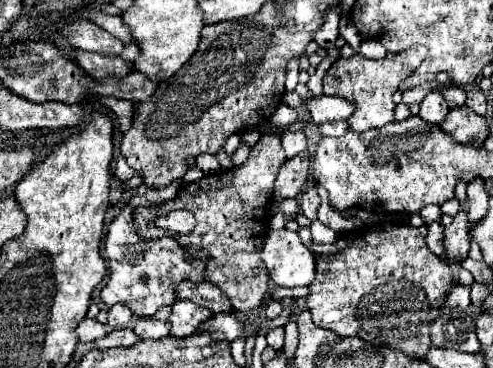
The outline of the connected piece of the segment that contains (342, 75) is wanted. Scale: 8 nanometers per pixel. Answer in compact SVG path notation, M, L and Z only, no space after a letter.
M424 45L420 47L412 47L404 53L398 53L394 59L368 59L360 53L352 55L352 57L340 57L324 75L324 95L334 95L334 97L342 97L350 103L356 105L356 111L352 113L352 117L348 117L348 127L352 131L368 131L368 129L378 129L384 127L386 123L394 121L394 93L398 91L400 81L404 81L408 75L412 75L412 71L418 69L418 65L426 59L428 49Z

